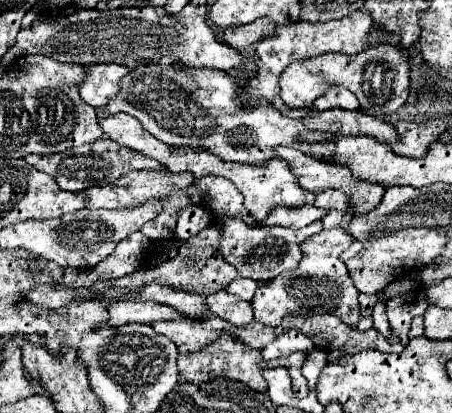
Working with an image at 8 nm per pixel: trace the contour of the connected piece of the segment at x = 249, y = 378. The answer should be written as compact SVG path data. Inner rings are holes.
M221 333L217 341L209 343L209 347L203 347L203 349L197 351L197 353L181 353L181 355L177 357L177 367L179 367L179 377L181 377L183 381L187 381L187 383L193 383L193 385L207 383L207 381L217 379L217 377L225 377L225 379L231 379L231 381L239 381L239 383L251 387L253 391L266 393L268 386L263 378L263 370L283 366L291 371L295 395L303 397L303 375L301 375L301 367L303 367L305 357L307 357L307 353L297 351L297 353L291 353L291 355L287 355L287 357L283 357L283 359L267 362L261 357L259 350L245 345L241 339L235 339L231 333Z

